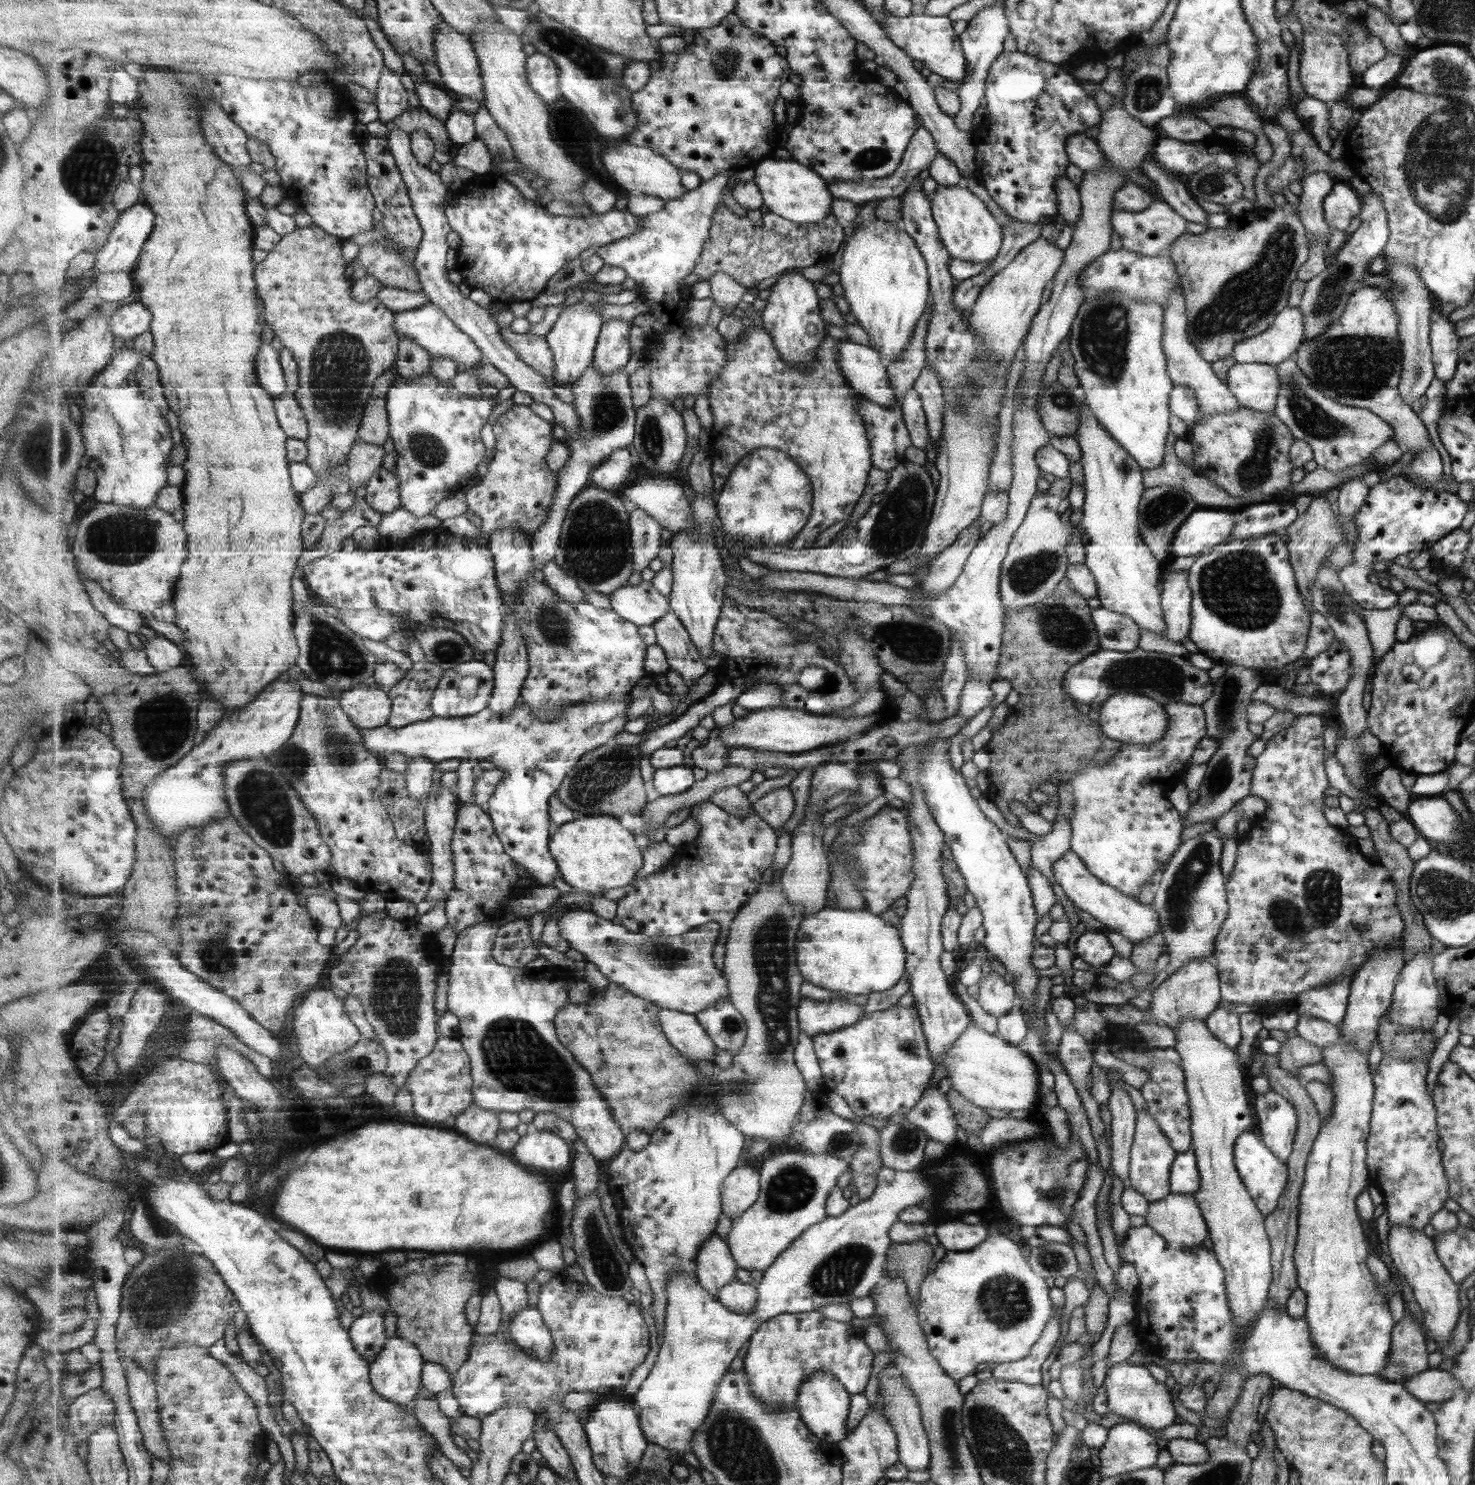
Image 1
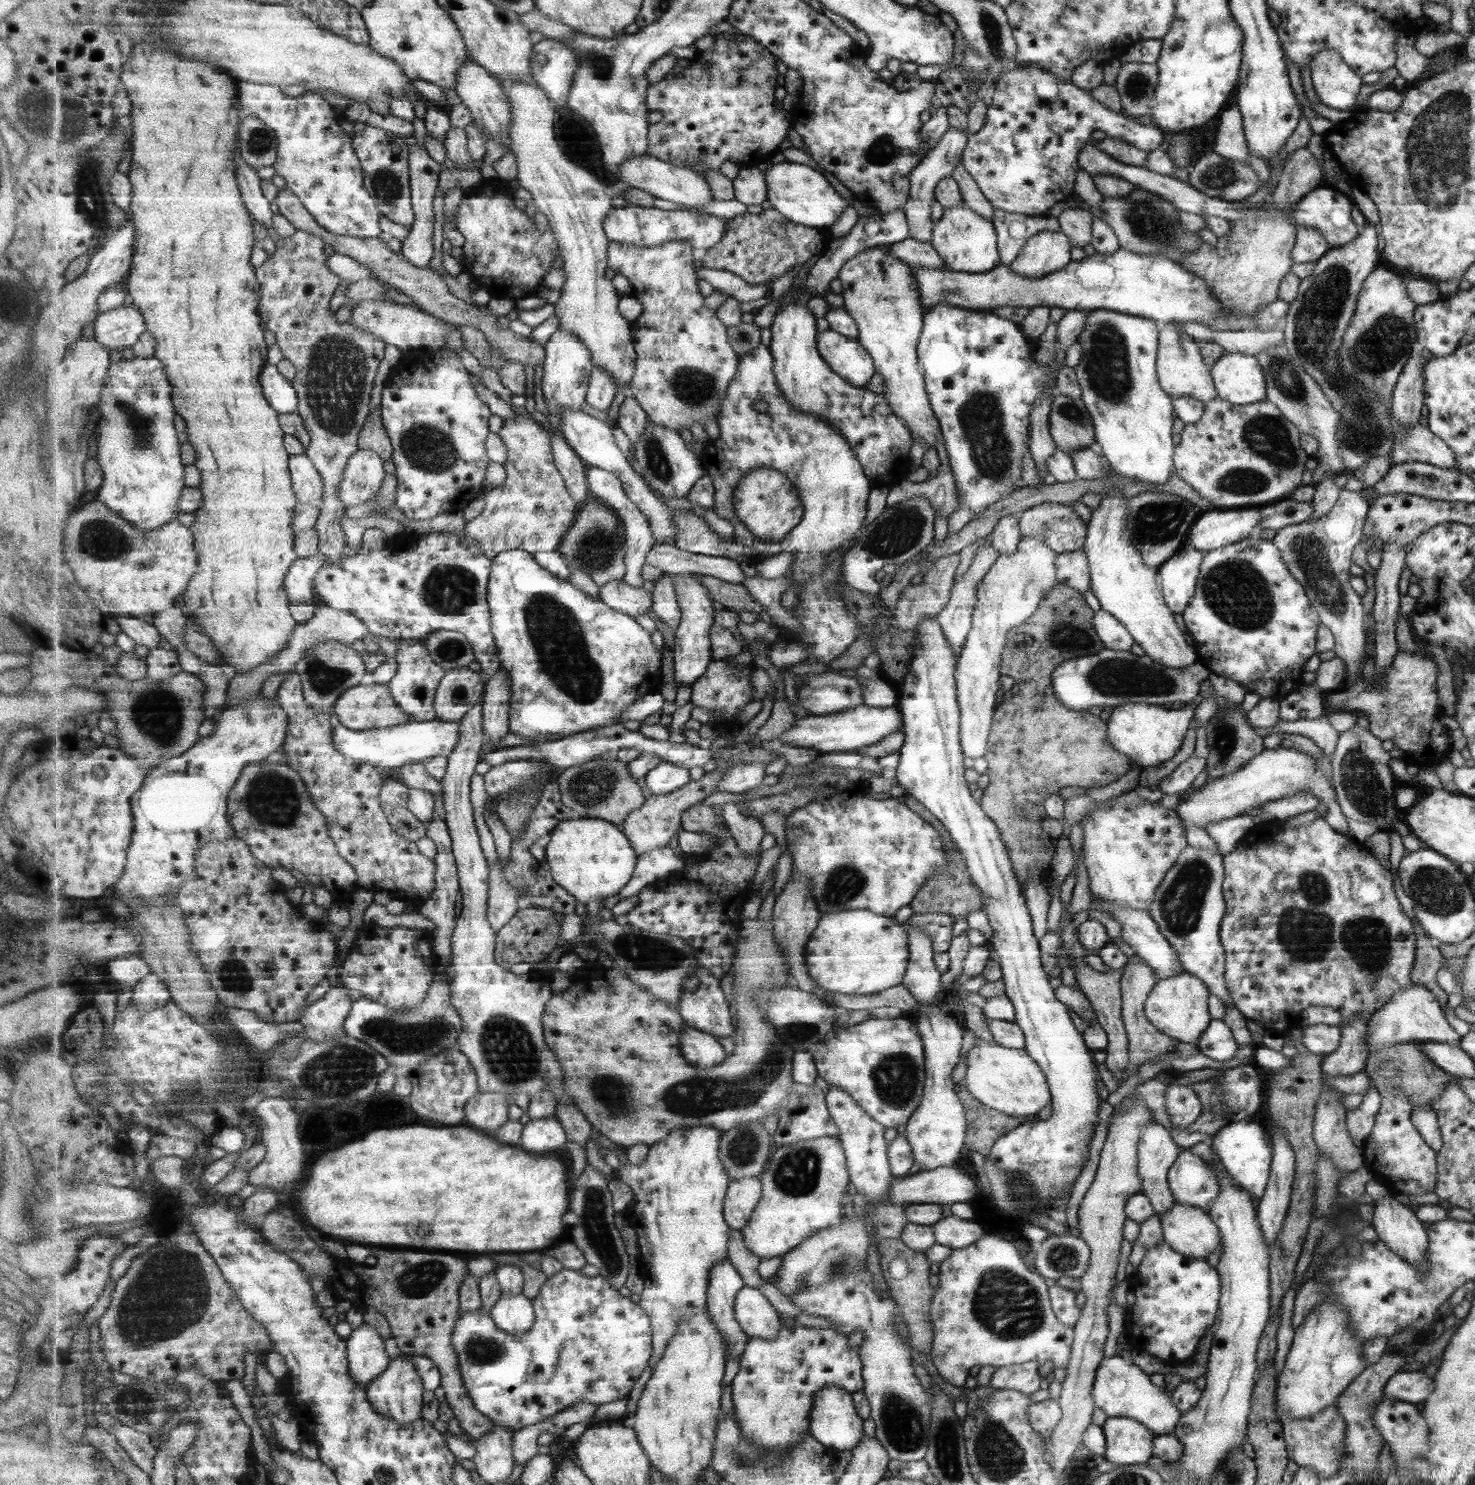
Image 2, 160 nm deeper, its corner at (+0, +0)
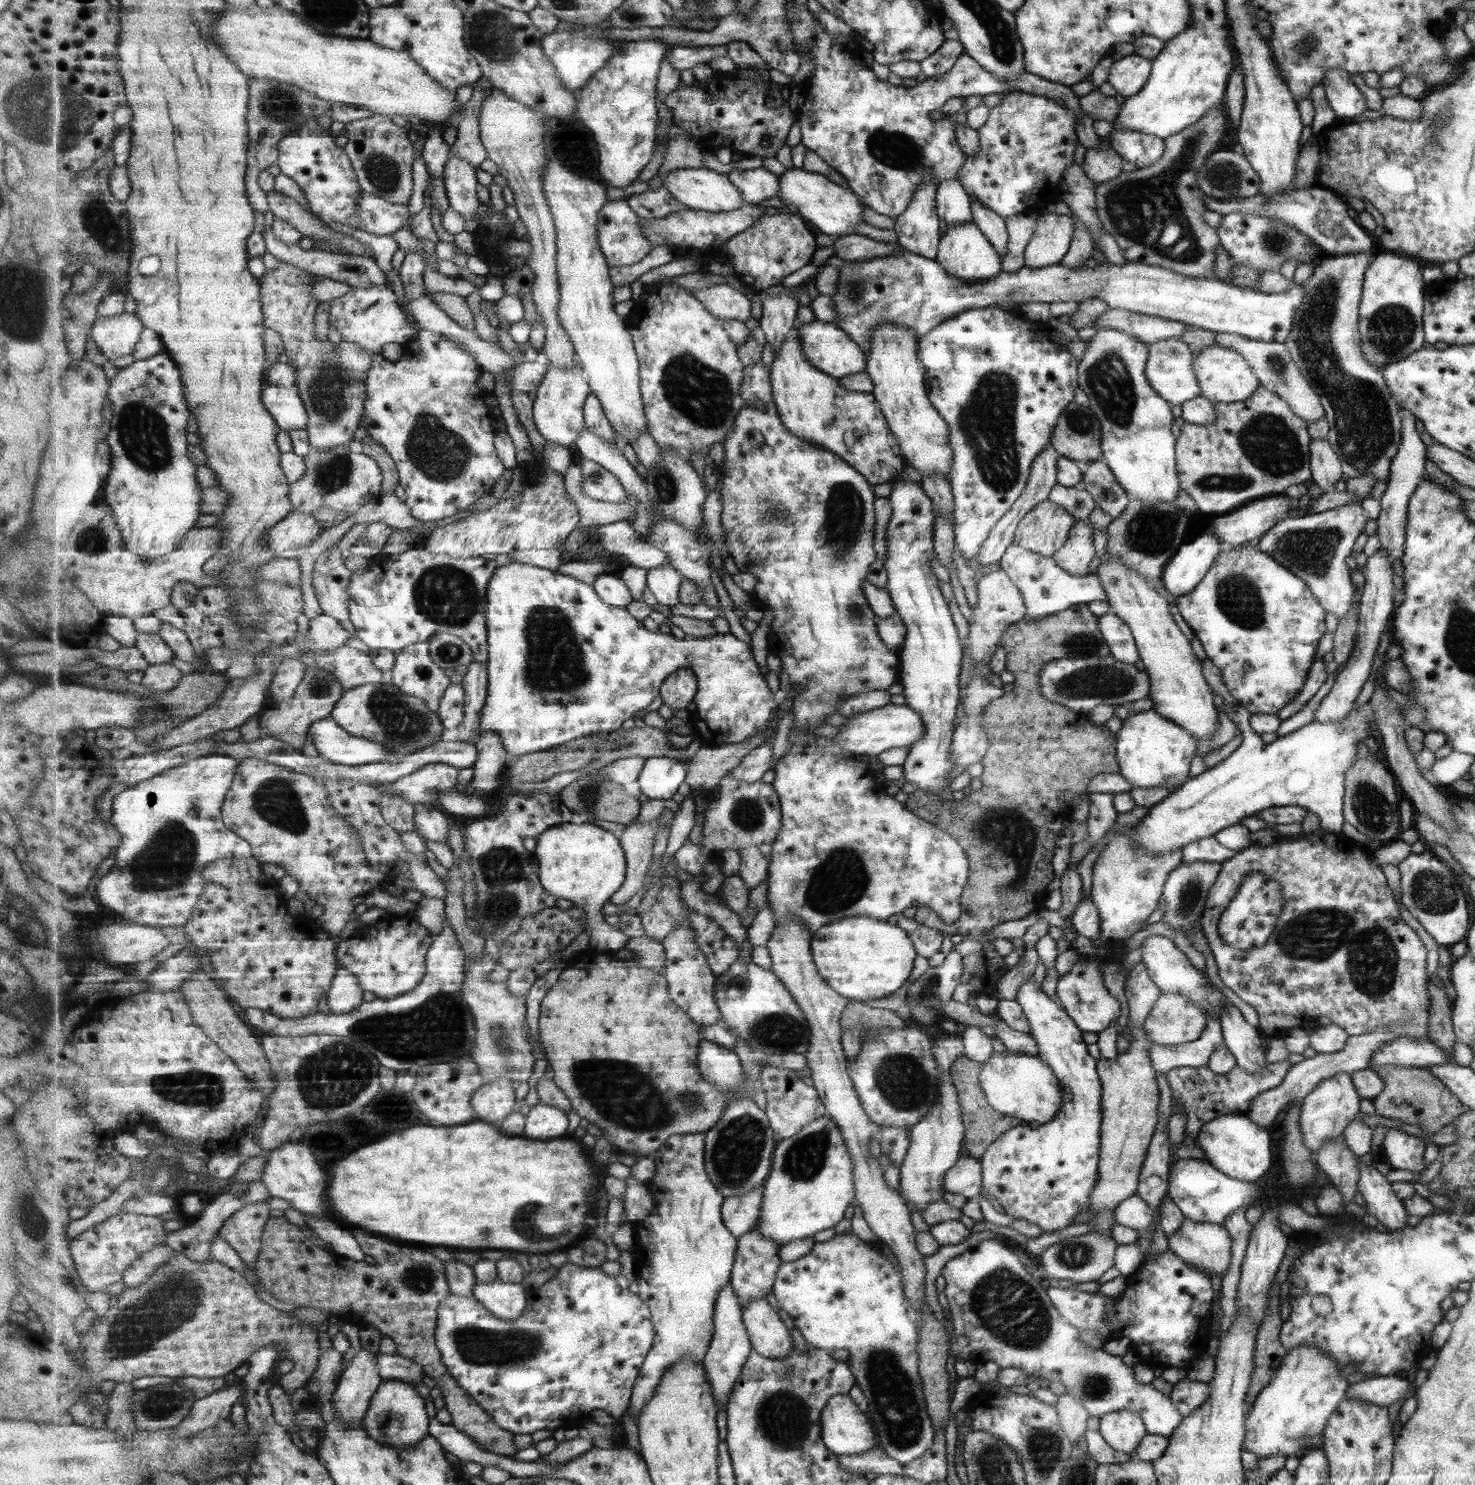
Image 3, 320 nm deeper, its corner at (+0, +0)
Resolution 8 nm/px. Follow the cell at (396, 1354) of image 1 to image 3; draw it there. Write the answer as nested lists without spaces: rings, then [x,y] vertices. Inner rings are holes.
[[[389,1380],[380,1384],[364,1420],[364,1429],[371,1439],[387,1444],[397,1450],[411,1448],[430,1436],[430,1418],[425,1398],[405,1381]]]

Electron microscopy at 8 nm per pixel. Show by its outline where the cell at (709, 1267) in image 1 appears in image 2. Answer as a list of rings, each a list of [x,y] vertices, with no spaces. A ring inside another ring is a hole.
[[[727,1258],[711,1273],[709,1292],[707,1292],[708,1311],[728,1344],[729,1360],[733,1358],[740,1360],[751,1339],[738,1321],[735,1310],[739,1292],[745,1288],[743,1276]]]

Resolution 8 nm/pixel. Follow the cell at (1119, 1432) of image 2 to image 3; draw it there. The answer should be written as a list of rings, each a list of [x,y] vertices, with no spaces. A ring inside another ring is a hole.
[[[1123,1409],[1100,1416],[1098,1431],[1114,1451],[1131,1454],[1143,1438],[1146,1428],[1138,1413]]]

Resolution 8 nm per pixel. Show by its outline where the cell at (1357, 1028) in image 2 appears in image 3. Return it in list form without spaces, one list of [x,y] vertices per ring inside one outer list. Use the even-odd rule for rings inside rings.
[[[1344,1072],[1324,1078],[1302,1098],[1300,1101],[1302,1138],[1307,1146],[1307,1151],[1311,1151],[1312,1156],[1327,1141],[1331,1141],[1331,1139],[1342,1134],[1343,1129],[1360,1114],[1360,1099],[1350,1075]]]

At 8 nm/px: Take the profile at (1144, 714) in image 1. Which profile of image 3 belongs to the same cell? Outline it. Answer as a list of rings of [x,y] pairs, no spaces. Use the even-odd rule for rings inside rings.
[[[1152,709],[1129,713],[1121,720],[1121,729],[1115,735],[1118,773],[1135,788],[1181,786],[1189,777],[1189,764],[1195,755],[1197,742],[1187,731],[1159,716]]]

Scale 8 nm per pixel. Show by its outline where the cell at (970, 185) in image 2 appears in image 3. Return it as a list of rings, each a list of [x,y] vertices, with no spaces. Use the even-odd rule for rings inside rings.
[[[970,199],[970,201],[972,224],[978,226],[982,234],[994,246],[995,253],[999,254],[999,257],[1003,257],[1005,251],[1007,251],[1005,247],[1008,240],[1003,218],[997,217],[989,209],[981,207],[981,204],[977,201],[973,201],[973,199]]]

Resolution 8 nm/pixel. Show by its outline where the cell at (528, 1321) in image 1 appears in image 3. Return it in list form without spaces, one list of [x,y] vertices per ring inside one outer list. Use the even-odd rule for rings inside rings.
[[[479,1282],[475,1284],[475,1298],[481,1301],[499,1318],[512,1321],[523,1314],[528,1305],[528,1291],[523,1284],[503,1282]]]

